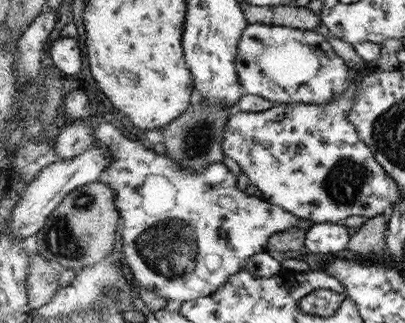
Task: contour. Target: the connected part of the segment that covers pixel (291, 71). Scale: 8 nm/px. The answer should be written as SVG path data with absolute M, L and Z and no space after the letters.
M267 23L248 24L238 43L236 66L247 94L257 95L274 104L330 103L348 85L349 66L314 30L273 26Z

